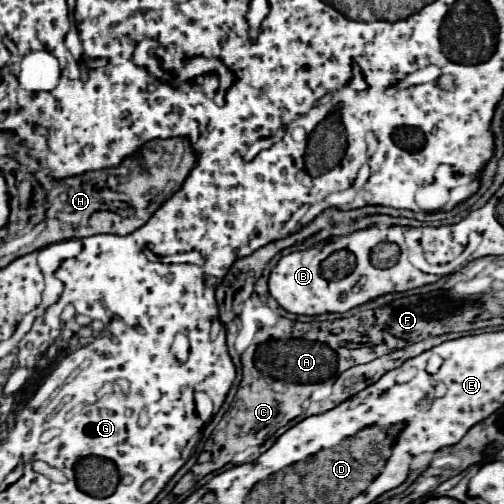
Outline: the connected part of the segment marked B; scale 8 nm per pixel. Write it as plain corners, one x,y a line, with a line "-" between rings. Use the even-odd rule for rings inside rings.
371,227
365,231
355,231
347,237
335,237
333,241
321,243
309,251
283,255
269,275
269,293
285,311
313,317
325,313
345,313
387,293
403,293
439,281
439,275
423,273
409,263
403,231
403,227
-
379,241
391,241
401,247
399,263
393,269
377,269
369,263
369,253

